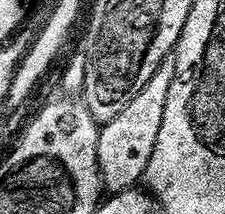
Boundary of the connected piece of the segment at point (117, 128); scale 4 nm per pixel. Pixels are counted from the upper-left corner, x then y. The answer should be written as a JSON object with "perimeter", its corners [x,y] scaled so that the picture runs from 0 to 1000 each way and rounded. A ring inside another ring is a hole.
{"perimeter":[[[751,276],[716,294],[702,332],[649,369],[649,407],[507,537],[507,556],[458,570],[440,589],[444,626],[436,631],[436,780],[444,785],[449,869],[484,907],[538,902],[551,883],[591,879],[636,832],[649,799],[649,762],[667,762],[667,706],[684,706],[684,650],[702,650],[702,593],[720,584],[720,514],[738,500],[738,439],[756,425],[756,369],[773,369],[773,280]]]}

